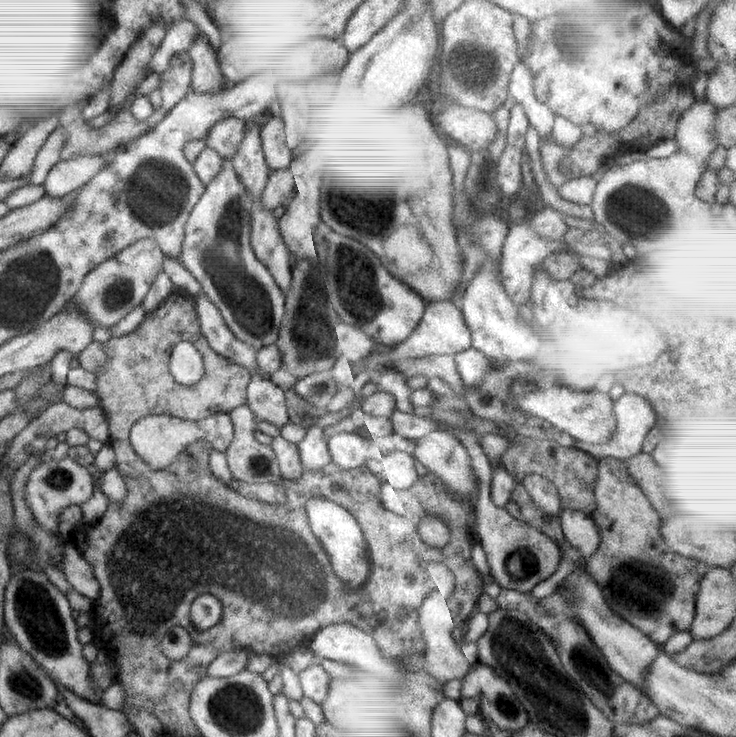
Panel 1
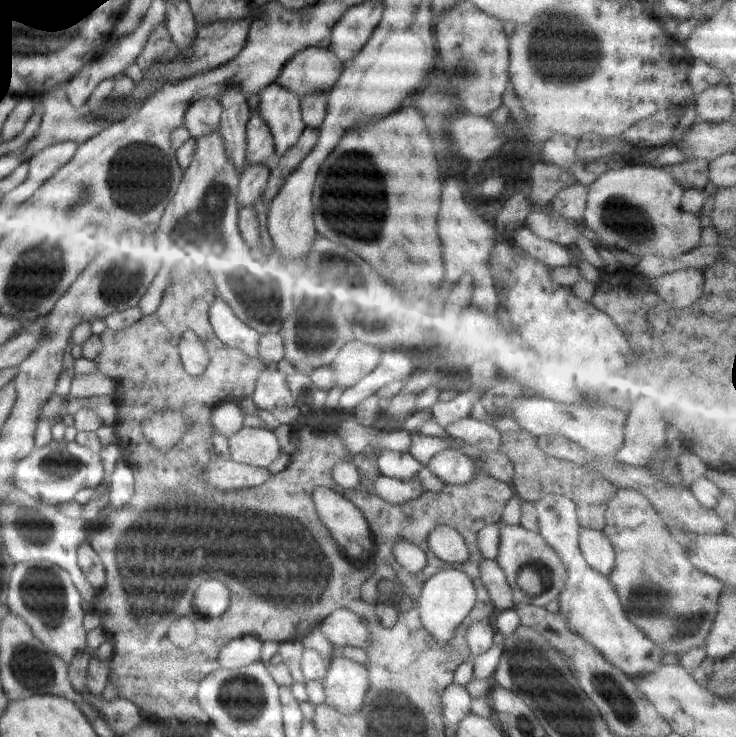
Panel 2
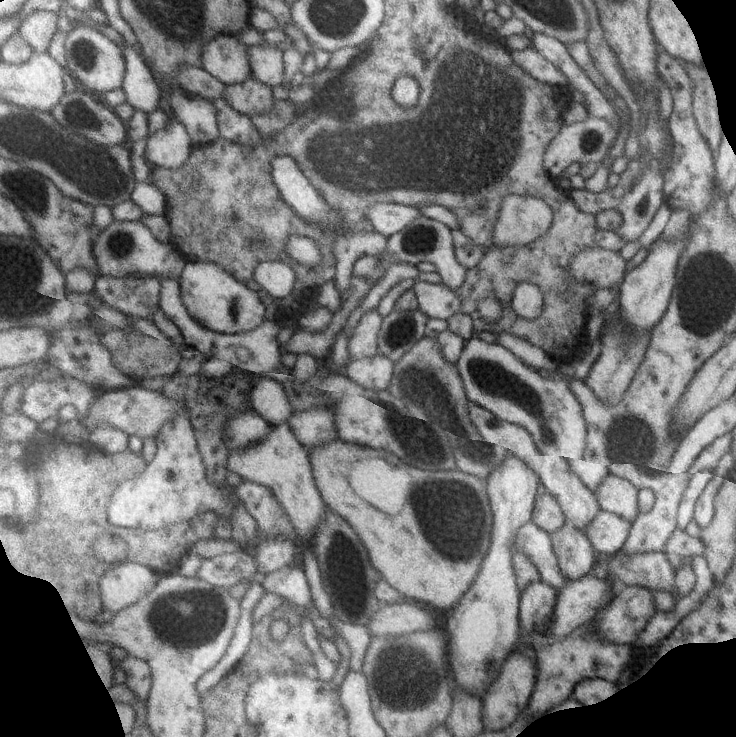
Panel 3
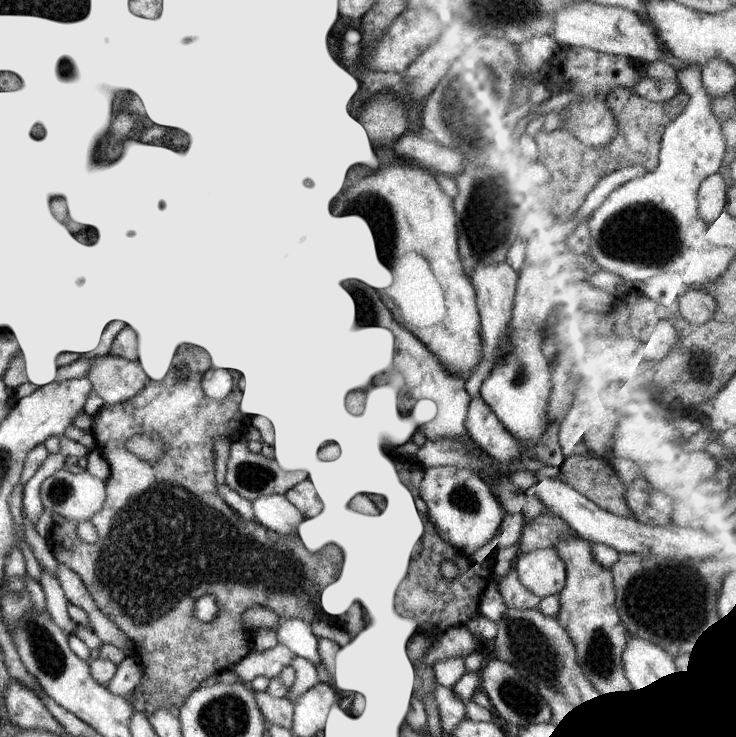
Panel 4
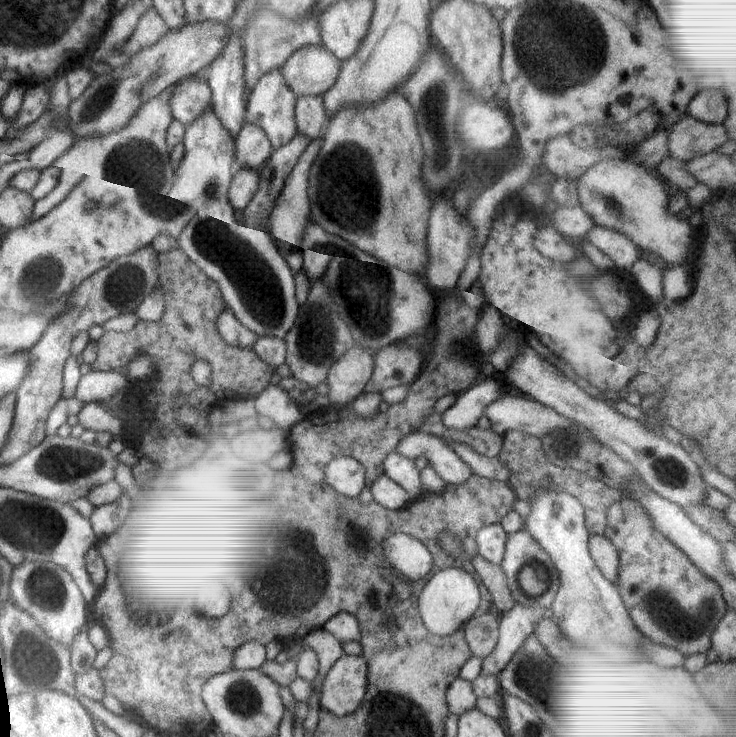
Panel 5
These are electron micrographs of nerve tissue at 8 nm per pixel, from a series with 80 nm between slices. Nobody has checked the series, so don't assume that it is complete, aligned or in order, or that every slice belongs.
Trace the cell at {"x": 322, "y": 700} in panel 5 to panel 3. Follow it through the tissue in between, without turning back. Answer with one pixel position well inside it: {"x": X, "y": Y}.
{"x": 225, "y": 57}

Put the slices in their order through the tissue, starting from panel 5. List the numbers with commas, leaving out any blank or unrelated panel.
5, 2, 1, 3, 4

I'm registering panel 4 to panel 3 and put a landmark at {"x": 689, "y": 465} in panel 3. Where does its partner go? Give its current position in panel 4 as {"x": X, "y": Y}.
{"x": 106, "y": 155}

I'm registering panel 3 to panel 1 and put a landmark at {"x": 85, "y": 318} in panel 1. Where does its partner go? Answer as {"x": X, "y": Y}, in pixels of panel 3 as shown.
{"x": 642, "y": 298}

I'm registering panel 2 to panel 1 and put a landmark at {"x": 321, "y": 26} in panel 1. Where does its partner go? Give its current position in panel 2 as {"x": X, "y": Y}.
{"x": 314, "y": 36}

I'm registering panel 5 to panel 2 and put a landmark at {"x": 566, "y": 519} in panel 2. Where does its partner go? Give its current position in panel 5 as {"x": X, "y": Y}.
{"x": 570, "y": 522}

